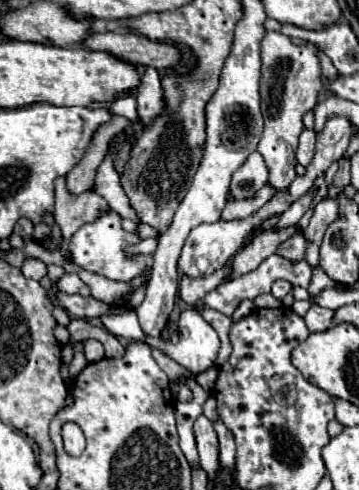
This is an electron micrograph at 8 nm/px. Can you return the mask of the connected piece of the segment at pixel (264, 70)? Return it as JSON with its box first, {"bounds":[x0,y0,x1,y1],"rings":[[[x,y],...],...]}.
{"bounds":[259,32,321,192],"rings":[[[265,32],[261,42],[261,112],[265,130],[259,142],[259,154],[269,168],[269,184],[275,192],[285,192],[295,180],[297,144],[303,132],[303,116],[315,108],[321,88],[321,66],[315,54],[315,44],[295,46],[285,34]]]}

